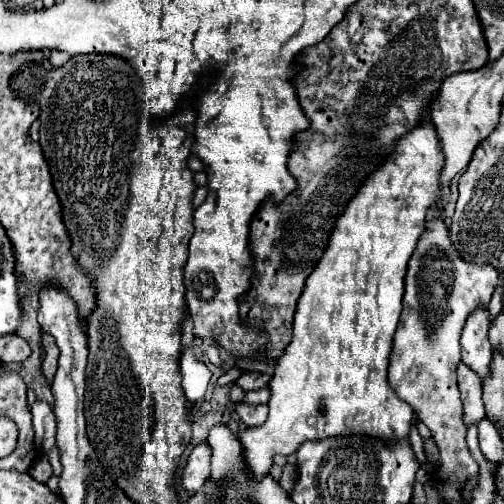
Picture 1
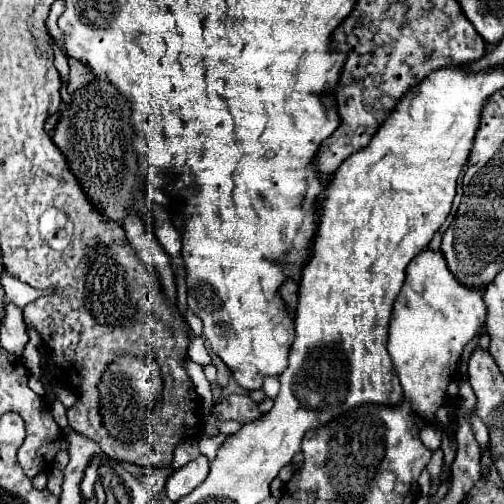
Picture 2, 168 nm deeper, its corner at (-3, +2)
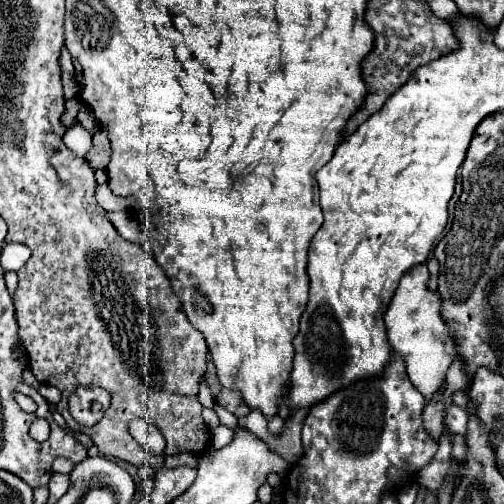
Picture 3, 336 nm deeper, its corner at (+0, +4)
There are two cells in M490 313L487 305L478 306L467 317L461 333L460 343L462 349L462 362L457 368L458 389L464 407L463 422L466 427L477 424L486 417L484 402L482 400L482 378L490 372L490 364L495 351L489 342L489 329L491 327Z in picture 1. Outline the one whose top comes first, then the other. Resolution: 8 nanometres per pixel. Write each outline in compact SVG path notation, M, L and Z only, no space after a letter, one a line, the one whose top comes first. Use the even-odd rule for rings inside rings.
M487 305L478 306L467 317L460 338L462 361L481 378L490 372L490 364L495 351L489 342L489 329L492 324L489 316Z
M462 361L457 368L457 379L464 407L463 422L469 427L486 417L482 400L482 378Z

